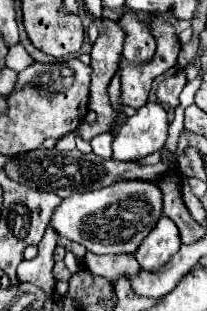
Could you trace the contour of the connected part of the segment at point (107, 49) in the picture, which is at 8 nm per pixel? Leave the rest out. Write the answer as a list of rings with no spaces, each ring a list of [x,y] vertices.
[[[103,20],[105,24],[105,34],[99,36],[99,40],[95,42],[93,50],[91,50],[91,68],[93,68],[93,76],[91,76],[91,92],[89,92],[89,110],[93,110],[97,114],[93,124],[81,124],[73,134],[81,136],[83,140],[91,140],[93,136],[107,132],[109,124],[113,124],[113,108],[109,104],[109,94],[107,94],[107,86],[111,82],[111,78],[115,76],[115,72],[119,70],[119,58],[121,58],[121,48],[123,48],[123,32],[121,28],[115,24],[115,20]]]

